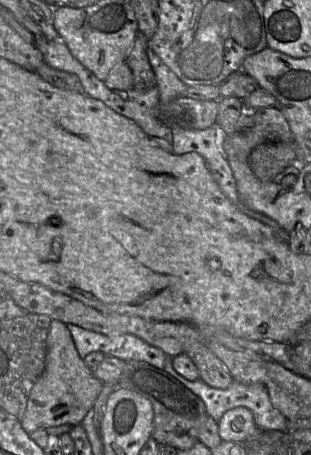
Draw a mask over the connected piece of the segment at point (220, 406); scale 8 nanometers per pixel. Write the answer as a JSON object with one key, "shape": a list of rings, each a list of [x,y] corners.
{"shape":[[[168,357],[165,361],[164,371],[176,378],[192,393],[198,396],[204,403],[206,413],[209,417],[214,419],[217,423],[222,416],[229,410],[238,407],[248,408],[254,416],[254,421],[260,431],[281,431],[288,432],[289,420],[277,410],[271,403],[269,393],[265,385],[261,383],[243,384],[233,380],[227,389],[216,389],[206,385],[203,381],[189,381],[179,373],[177,373],[172,365],[172,358]]]}

